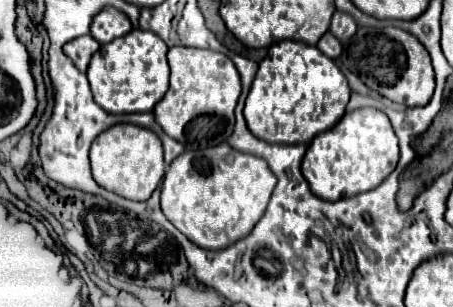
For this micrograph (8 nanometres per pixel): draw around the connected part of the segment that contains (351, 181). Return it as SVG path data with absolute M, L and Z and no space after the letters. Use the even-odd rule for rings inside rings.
M361 107L345 113L331 131L325 131L311 141L301 171L313 195L337 201L375 189L397 167L397 161L399 145L387 115L375 107Z

